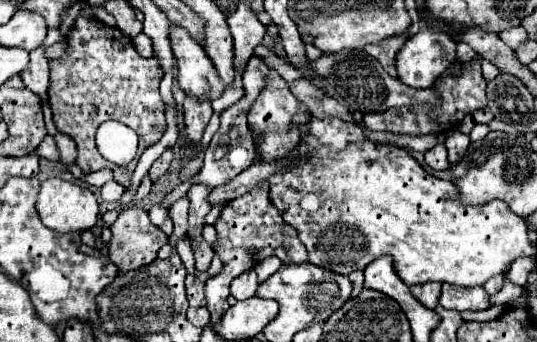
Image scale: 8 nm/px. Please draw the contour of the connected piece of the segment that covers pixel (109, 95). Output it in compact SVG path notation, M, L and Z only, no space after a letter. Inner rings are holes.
M83 16L77 18L75 26L67 34L67 40L69 46L65 54L57 60L51 60L49 104L53 110L53 122L61 134L67 134L75 140L79 150L75 164L85 174L111 168L115 172L115 180L123 186L129 186L139 156L145 152L145 148L159 142L167 130L165 104L159 96L159 82L163 78L159 62L153 56L139 56L131 38L125 38L121 30L87 20ZM105 120L123 122L139 134L139 152L131 164L117 166L99 154L95 146L95 132Z

